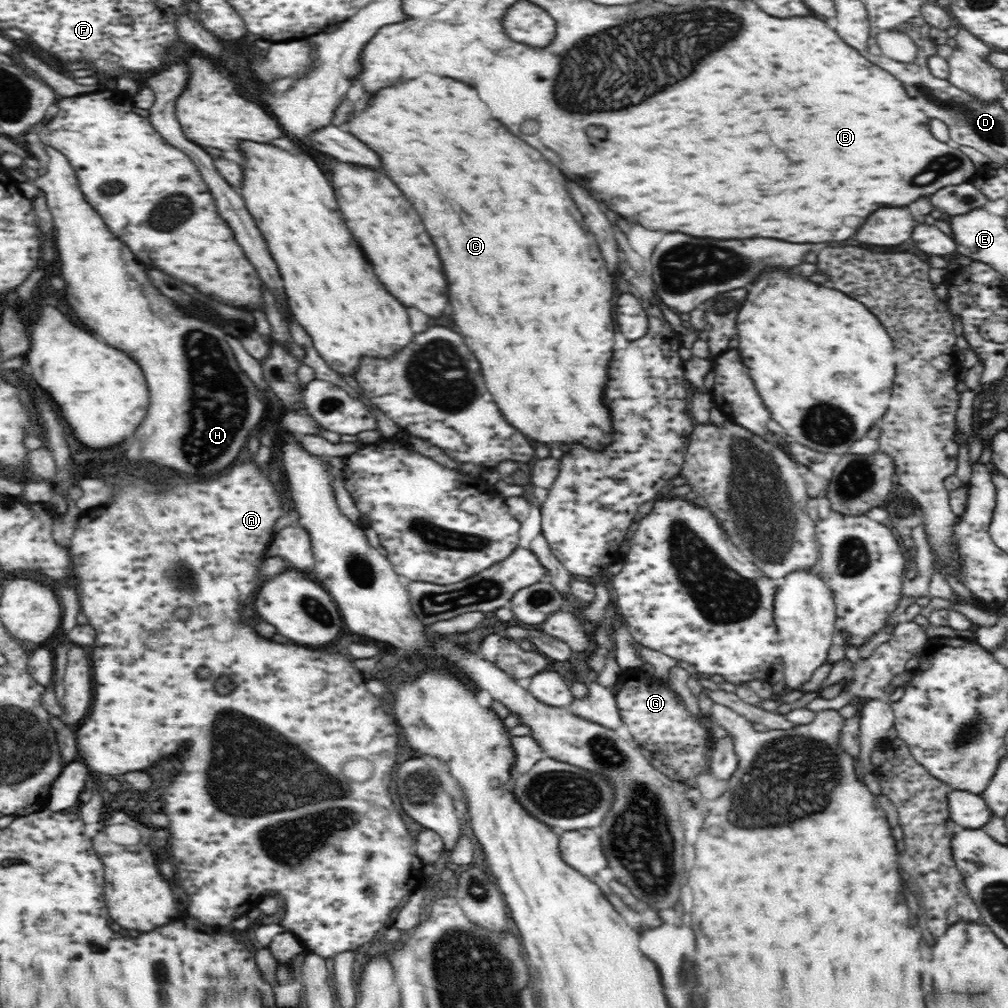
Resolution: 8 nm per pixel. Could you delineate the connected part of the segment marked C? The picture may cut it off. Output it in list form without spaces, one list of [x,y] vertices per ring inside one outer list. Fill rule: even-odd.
[[[424,74],[418,80],[404,82],[396,88],[388,88],[368,104],[362,118],[350,122],[348,130],[382,156],[388,176],[392,176],[392,180],[402,188],[402,192],[414,204],[414,208],[422,216],[422,222],[432,234],[440,256],[444,256],[442,262],[446,266],[444,272],[450,282],[450,298],[452,298],[450,306],[454,308],[454,316],[456,316],[454,322],[462,330],[468,330],[468,332],[462,332],[462,336],[470,346],[470,350],[474,352],[474,356],[480,360],[486,386],[492,392],[494,400],[498,402],[508,424],[516,426],[522,434],[528,434],[528,438],[532,438],[540,446],[559,447],[561,444],[570,444],[570,446],[579,444],[594,452],[608,450],[610,444],[614,442],[614,422],[604,394],[610,380],[608,370],[614,356],[614,336],[616,336],[616,324],[612,322],[614,284],[612,284],[610,272],[606,270],[604,258],[600,258],[596,238],[588,238],[590,230],[584,222],[584,216],[580,214],[574,200],[570,198],[566,190],[566,180],[562,178],[562,174],[556,168],[552,168],[536,148],[512,136],[512,132],[504,124],[494,122],[488,106],[476,96],[476,90],[472,86],[464,82],[456,82],[452,78],[440,78],[434,74]]]

